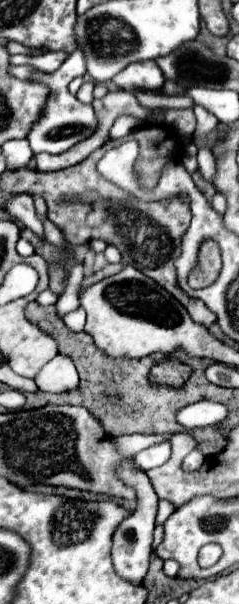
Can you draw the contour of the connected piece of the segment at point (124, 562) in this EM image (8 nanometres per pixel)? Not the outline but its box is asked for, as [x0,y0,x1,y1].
[112,462,158,584]

